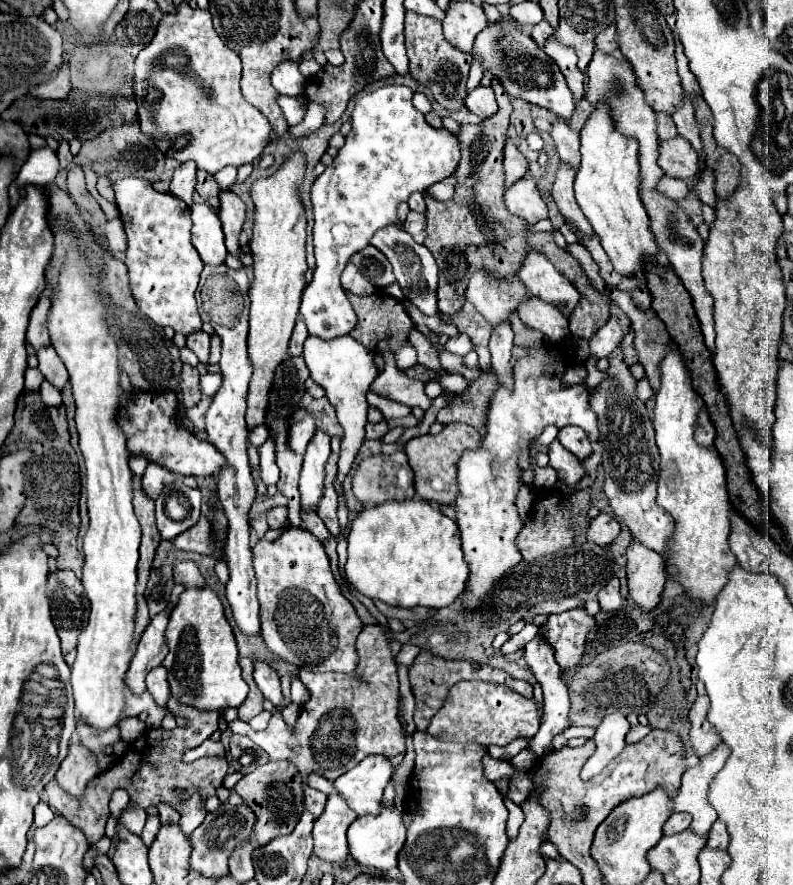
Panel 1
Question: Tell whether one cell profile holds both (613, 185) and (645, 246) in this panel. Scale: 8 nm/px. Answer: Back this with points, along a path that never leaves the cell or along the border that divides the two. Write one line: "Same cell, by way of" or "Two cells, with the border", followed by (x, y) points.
Same cell, by way of (614, 196), (636, 218)

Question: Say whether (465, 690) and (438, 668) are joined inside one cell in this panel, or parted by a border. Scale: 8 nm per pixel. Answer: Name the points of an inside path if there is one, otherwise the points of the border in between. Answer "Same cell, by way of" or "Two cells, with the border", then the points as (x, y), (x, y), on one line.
Two cells, with the border (426, 729), (429, 727), (432, 717), (445, 704), (451, 688), (461, 681), (494, 682), (503, 685), (503, 687), (509, 687), (514, 693), (520, 695)

